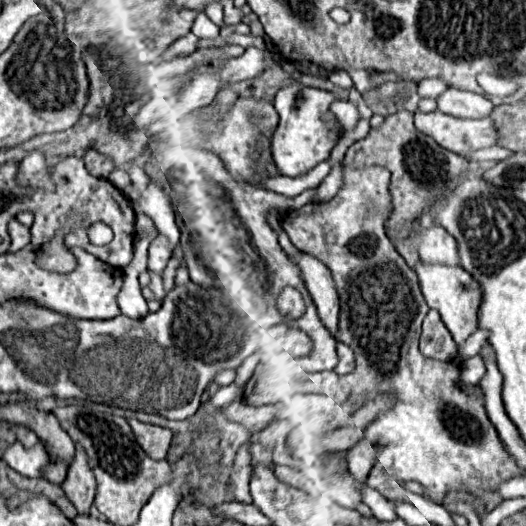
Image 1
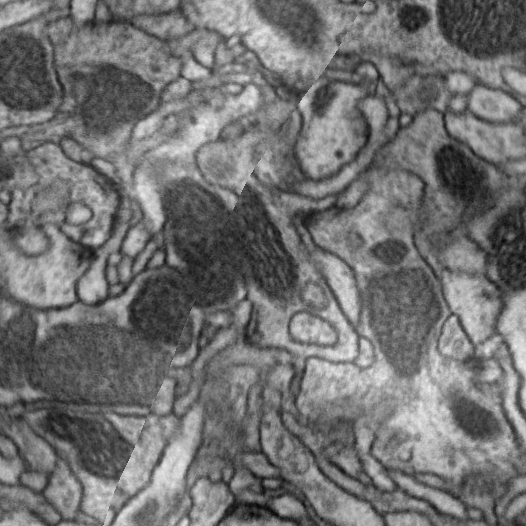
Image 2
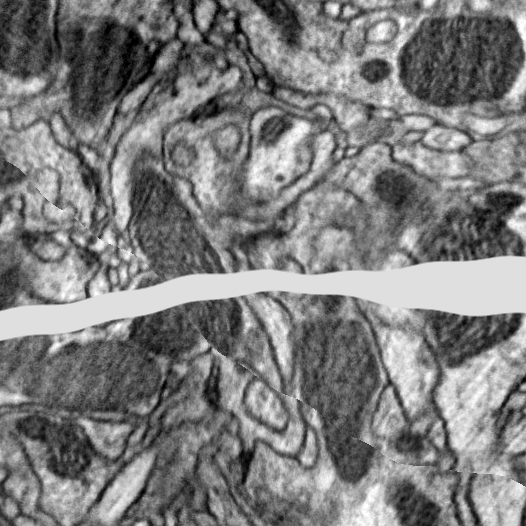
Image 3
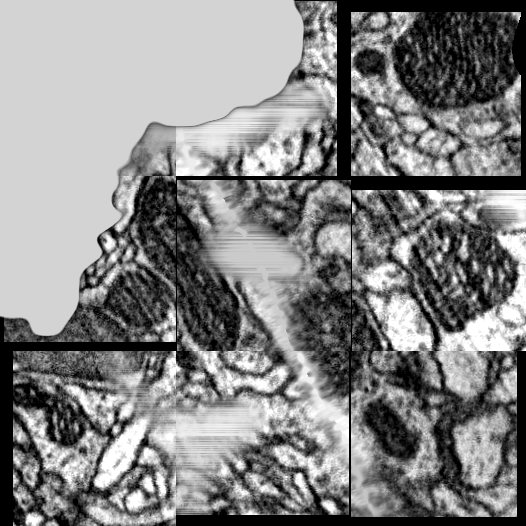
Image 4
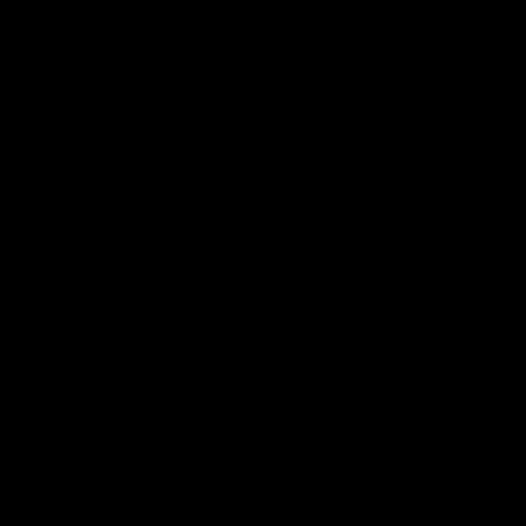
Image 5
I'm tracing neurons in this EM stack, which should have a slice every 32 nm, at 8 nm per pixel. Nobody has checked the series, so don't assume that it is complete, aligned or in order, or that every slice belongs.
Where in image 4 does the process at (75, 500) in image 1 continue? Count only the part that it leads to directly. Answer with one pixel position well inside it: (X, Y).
(26, 460)

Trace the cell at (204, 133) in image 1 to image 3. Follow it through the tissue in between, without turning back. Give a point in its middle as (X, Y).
(215, 181)

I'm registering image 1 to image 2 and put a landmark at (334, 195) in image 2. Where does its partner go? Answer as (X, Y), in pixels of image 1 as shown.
(309, 190)

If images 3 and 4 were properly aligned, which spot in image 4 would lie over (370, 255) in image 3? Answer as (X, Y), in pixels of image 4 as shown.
(370, 262)

